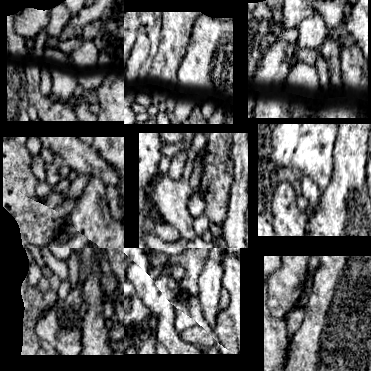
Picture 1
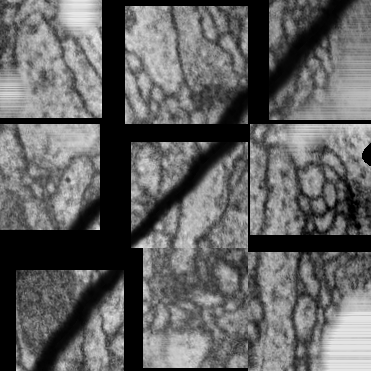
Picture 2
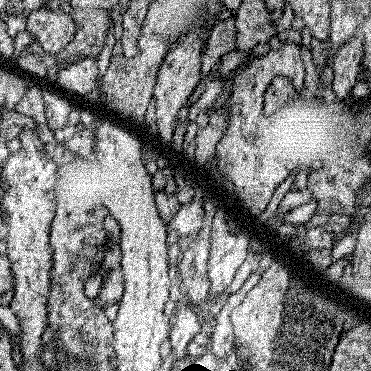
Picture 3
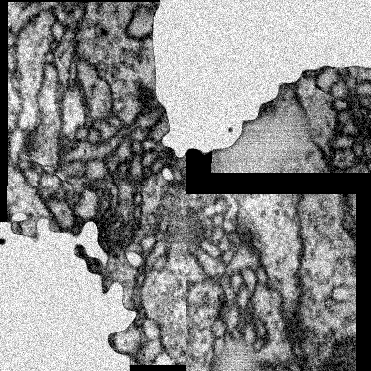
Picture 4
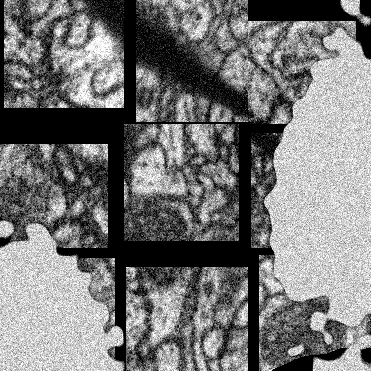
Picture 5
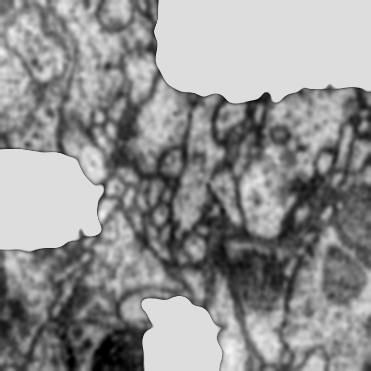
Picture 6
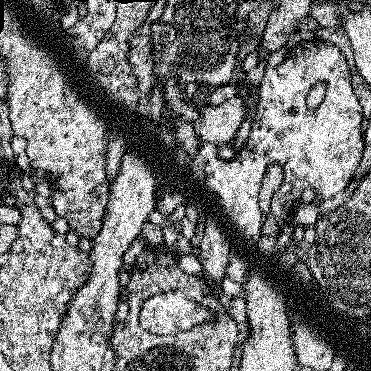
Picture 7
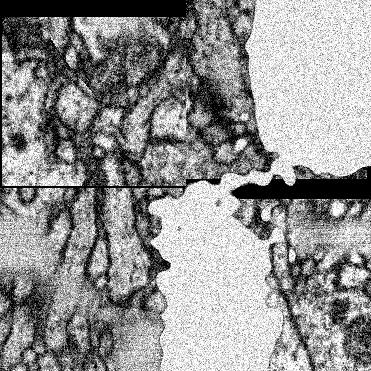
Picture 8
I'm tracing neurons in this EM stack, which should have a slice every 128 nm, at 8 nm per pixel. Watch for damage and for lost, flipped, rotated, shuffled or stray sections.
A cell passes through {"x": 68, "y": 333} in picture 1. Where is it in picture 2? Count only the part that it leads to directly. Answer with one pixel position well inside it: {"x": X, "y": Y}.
{"x": 304, "y": 316}

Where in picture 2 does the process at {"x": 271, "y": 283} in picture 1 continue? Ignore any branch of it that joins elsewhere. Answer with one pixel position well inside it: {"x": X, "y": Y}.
{"x": 65, "y": 204}

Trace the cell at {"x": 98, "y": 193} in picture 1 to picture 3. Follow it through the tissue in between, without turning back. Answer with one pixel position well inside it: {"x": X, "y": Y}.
{"x": 85, "y": 338}

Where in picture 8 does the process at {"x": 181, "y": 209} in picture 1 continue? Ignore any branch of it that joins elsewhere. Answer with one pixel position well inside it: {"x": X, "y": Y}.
{"x": 97, "y": 266}

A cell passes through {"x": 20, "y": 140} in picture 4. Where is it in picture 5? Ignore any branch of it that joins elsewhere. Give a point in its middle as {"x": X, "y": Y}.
{"x": 171, "y": 133}

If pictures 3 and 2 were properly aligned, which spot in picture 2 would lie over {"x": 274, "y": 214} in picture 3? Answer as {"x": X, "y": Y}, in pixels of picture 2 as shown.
{"x": 26, "y": 165}

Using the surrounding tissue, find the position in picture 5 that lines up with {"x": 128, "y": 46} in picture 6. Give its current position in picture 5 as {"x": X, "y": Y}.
{"x": 238, "y": 54}

